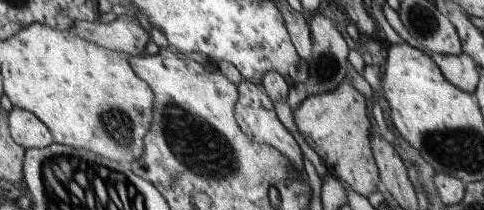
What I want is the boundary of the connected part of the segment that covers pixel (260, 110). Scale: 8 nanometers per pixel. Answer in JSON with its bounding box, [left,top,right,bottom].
[234,81,304,173]

